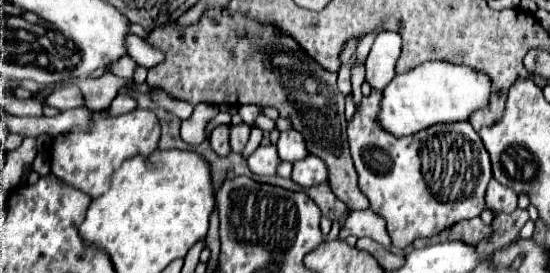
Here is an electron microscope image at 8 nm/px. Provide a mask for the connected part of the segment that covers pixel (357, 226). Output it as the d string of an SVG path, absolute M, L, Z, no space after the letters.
M354 210L348 214L346 222L340 228L338 238L346 240L348 236L356 236L356 238L372 238L374 242L382 244L384 248L390 248L390 240L388 240L388 230L384 220L380 220L372 210Z

